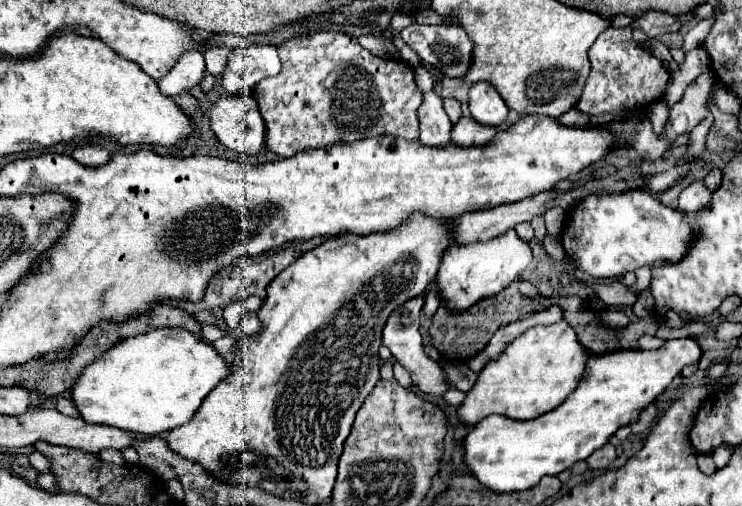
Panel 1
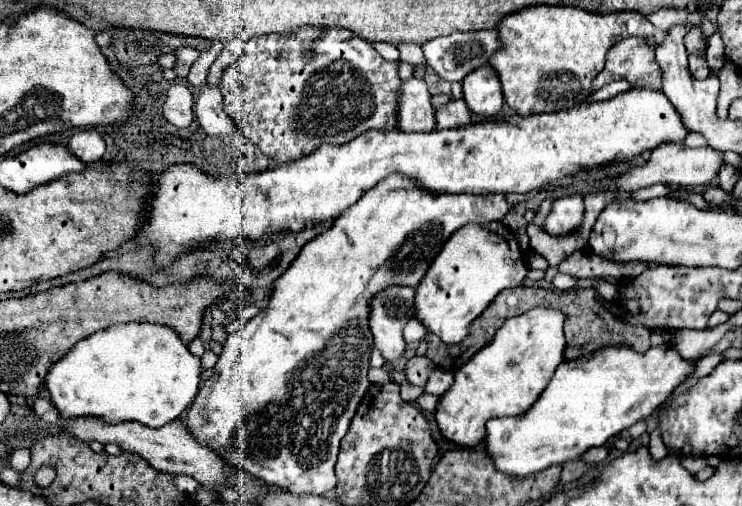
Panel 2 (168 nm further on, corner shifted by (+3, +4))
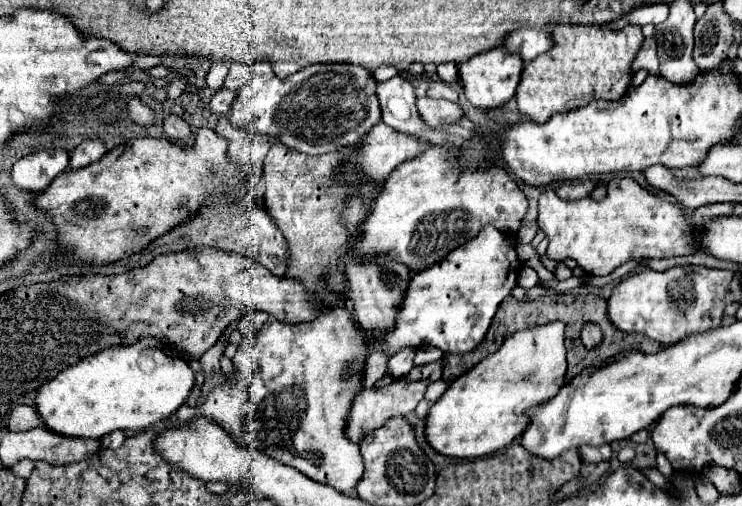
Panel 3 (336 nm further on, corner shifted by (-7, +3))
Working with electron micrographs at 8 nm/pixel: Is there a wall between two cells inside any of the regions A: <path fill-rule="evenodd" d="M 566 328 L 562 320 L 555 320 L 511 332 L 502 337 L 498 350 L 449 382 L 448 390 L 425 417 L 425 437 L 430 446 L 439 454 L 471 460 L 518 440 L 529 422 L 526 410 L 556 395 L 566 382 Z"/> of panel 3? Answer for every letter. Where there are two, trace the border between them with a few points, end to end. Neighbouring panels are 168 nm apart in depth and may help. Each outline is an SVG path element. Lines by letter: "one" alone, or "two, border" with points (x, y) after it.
A: one

